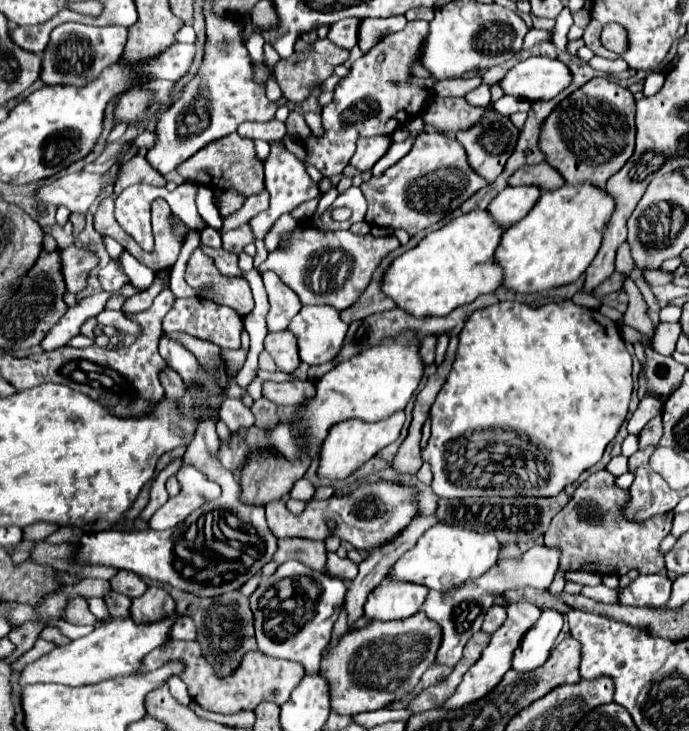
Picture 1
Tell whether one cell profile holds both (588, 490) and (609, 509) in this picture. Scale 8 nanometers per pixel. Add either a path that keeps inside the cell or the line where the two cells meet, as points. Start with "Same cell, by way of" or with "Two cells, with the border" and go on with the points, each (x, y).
Same cell, by way of (599, 498)

